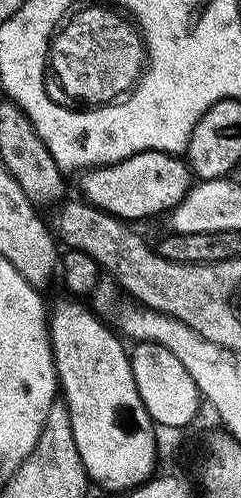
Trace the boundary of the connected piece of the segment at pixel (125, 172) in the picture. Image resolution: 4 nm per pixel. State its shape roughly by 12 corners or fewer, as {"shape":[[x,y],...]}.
{"shape":[[145,150],[80,175],[81,197],[123,221],[174,209],[185,159]]}

